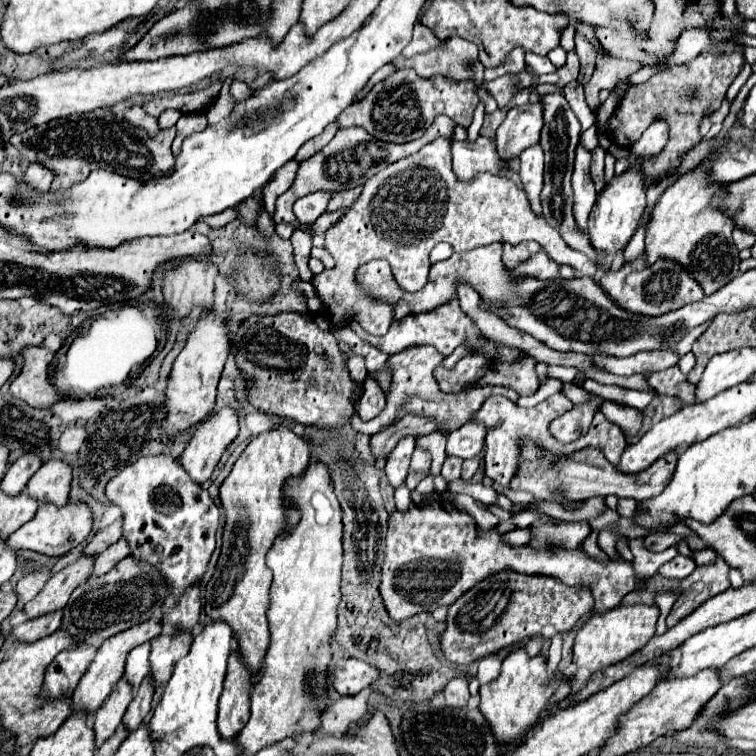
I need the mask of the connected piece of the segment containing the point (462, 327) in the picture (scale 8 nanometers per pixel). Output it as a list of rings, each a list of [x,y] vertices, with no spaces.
[[[451,299],[451,303],[443,303],[443,307],[435,307],[435,311],[425,311],[425,313],[419,313],[419,315],[407,315],[407,319],[399,319],[399,321],[393,321],[391,327],[389,327],[389,333],[383,335],[383,337],[373,337],[373,335],[367,335],[361,325],[357,321],[351,321],[349,327],[363,339],[363,341],[369,341],[373,343],[375,347],[379,347],[381,351],[385,351],[387,355],[393,355],[393,353],[399,353],[411,345],[421,345],[421,343],[429,343],[433,345],[441,355],[451,355],[453,349],[467,341],[469,345],[473,347],[479,347],[479,339],[483,337],[483,333],[479,331],[479,327],[475,325],[475,321],[463,313],[463,309],[459,307],[459,301],[457,299]]]

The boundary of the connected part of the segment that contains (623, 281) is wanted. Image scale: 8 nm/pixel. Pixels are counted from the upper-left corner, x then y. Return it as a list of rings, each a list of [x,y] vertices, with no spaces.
[[[645,257],[623,265],[617,273],[607,271],[603,279],[599,281],[603,291],[607,291],[607,297],[615,301],[625,311],[631,311],[635,315],[665,315],[667,311],[675,311],[679,307],[685,307],[687,303],[695,303],[703,299],[703,289],[697,285],[697,281],[687,275],[687,271],[671,261],[657,261],[653,267],[647,267]]]

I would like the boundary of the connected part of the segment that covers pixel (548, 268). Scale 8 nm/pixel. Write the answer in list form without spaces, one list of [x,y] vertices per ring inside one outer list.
[[[539,251],[535,257],[519,263],[515,269],[507,269],[509,275],[515,275],[515,279],[523,277],[535,277],[535,279],[549,279],[559,277],[559,265],[547,257],[547,253]]]

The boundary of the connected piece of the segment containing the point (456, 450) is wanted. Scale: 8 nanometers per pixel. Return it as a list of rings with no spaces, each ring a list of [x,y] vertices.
[[[481,421],[465,423],[461,429],[455,429],[447,437],[445,455],[447,457],[461,457],[461,459],[475,457],[483,447],[485,431],[487,431],[487,427]]]

